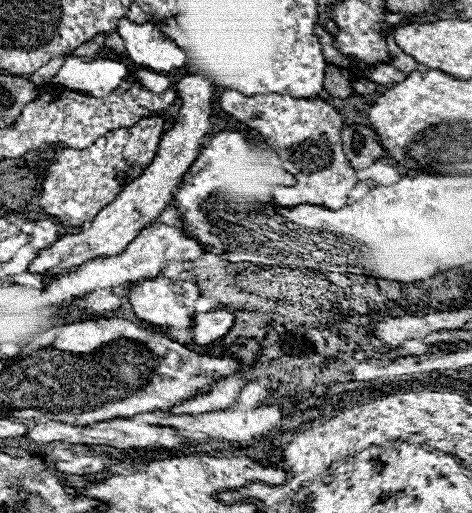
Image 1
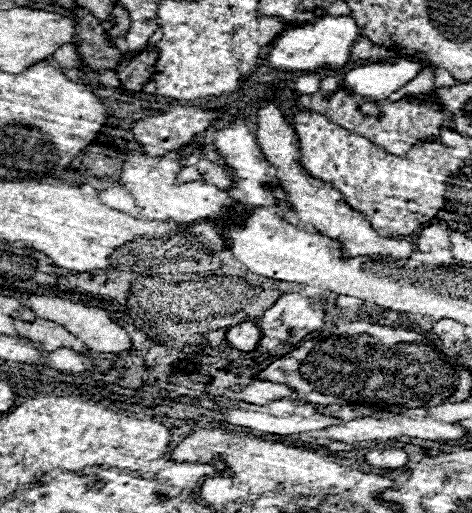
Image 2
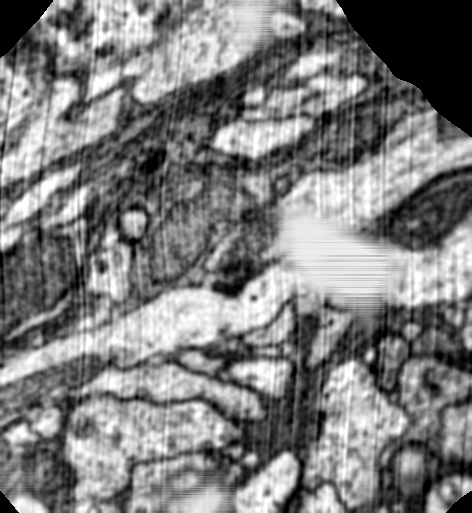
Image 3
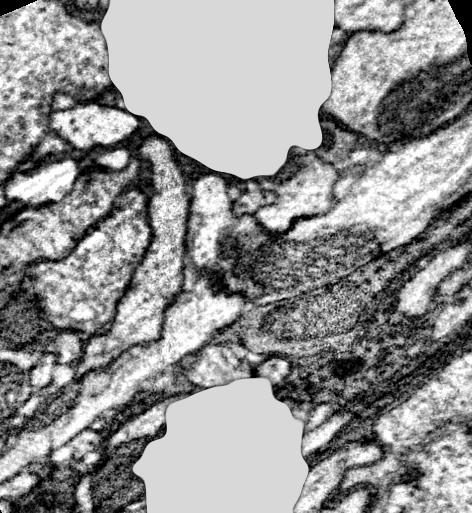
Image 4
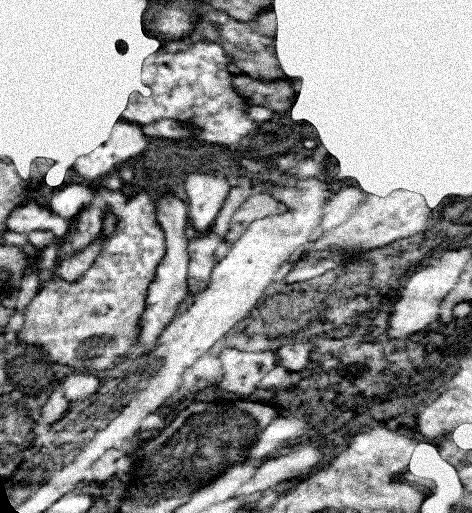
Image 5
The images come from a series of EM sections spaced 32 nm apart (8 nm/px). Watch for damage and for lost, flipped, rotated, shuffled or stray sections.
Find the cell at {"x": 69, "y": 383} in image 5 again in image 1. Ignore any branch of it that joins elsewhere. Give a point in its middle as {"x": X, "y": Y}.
{"x": 45, "y": 233}

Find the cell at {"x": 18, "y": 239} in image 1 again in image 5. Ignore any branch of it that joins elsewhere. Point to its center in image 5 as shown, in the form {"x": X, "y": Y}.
{"x": 58, "y": 405}

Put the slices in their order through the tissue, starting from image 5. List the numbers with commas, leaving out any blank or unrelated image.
5, 3, 2, 4, 1

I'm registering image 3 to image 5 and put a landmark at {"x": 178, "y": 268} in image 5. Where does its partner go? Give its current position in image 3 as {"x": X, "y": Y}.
{"x": 188, "y": 379}

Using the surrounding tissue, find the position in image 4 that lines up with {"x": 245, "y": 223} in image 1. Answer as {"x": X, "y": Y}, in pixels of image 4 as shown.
{"x": 255, "y": 263}

